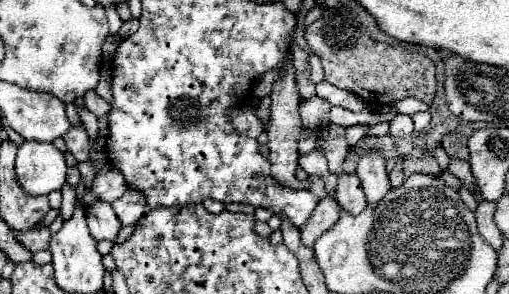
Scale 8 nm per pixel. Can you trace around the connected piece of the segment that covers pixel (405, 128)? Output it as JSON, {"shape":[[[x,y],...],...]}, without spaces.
{"shape":[[[396,114],[394,120],[390,122],[392,136],[408,136],[412,132],[414,132],[414,124],[412,124],[412,118],[406,114]]]}

